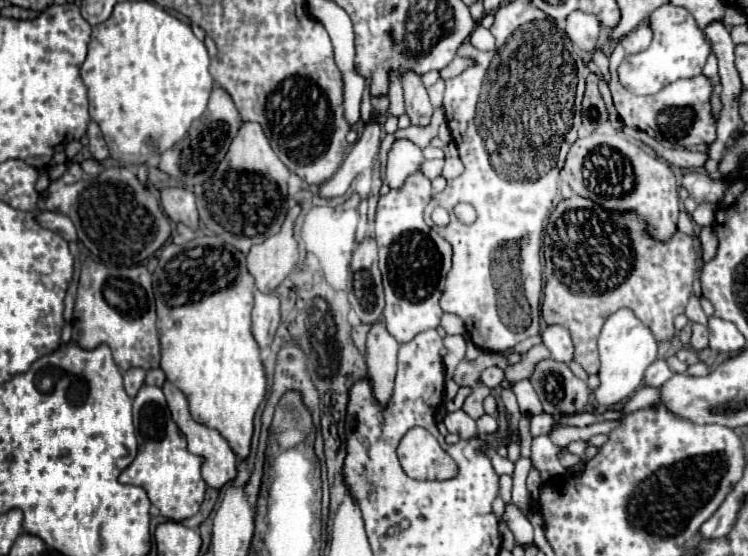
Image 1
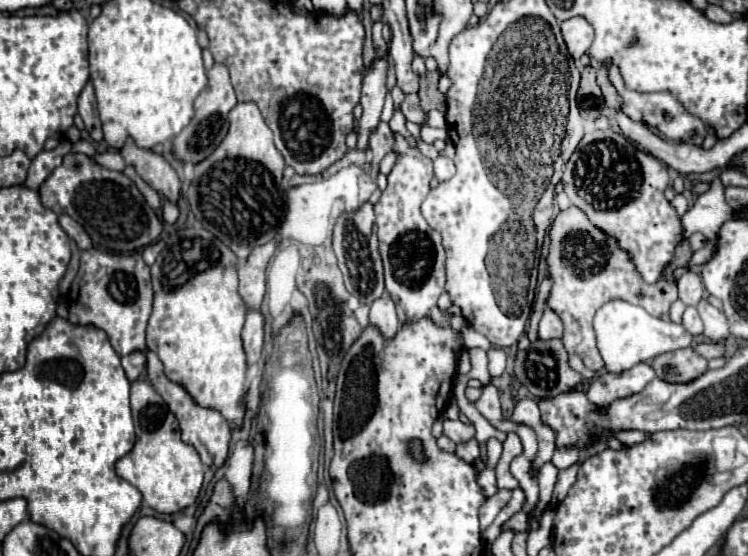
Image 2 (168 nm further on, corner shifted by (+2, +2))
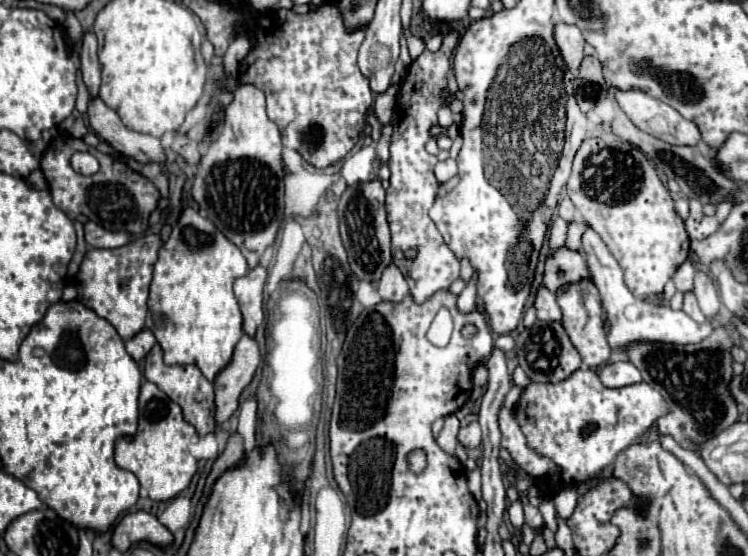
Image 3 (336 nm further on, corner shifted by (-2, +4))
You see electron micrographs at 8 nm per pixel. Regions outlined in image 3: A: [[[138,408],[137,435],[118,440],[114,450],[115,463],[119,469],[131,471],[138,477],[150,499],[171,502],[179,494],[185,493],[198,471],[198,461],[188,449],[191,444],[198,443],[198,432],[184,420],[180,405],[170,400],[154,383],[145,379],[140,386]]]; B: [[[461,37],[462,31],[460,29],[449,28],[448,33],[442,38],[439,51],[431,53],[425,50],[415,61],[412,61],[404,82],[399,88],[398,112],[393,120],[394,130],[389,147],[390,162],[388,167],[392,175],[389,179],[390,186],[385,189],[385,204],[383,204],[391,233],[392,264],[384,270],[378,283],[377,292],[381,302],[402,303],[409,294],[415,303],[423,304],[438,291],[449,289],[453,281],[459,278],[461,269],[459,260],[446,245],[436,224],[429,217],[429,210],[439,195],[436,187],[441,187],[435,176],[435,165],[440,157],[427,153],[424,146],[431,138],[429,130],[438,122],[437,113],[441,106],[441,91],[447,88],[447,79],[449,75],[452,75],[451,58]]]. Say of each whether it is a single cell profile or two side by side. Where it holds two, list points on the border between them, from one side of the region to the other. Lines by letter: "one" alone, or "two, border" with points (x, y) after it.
A: one
B: two, border (392, 264), (406, 280), (409, 293)

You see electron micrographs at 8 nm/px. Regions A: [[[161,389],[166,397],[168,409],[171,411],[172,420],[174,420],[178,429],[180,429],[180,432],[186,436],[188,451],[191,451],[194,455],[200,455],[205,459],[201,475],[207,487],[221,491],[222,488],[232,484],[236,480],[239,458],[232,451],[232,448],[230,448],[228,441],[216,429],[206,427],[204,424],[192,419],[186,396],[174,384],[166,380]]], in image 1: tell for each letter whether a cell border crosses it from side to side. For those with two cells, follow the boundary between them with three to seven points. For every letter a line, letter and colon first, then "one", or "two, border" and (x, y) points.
A: one

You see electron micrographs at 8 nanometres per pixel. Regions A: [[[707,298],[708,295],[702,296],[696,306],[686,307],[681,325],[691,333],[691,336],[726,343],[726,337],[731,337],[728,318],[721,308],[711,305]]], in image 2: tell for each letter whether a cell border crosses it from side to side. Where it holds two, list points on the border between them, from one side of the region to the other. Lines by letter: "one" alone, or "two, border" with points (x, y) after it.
A: two, border (696, 306), (695, 309), (702, 322), (702, 336)

